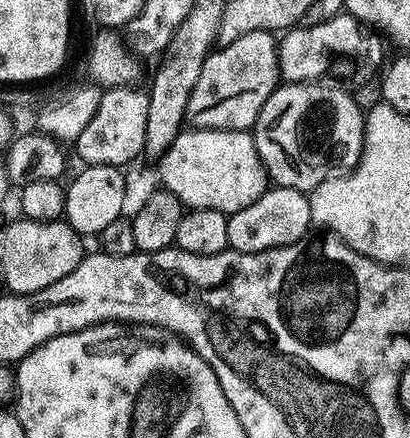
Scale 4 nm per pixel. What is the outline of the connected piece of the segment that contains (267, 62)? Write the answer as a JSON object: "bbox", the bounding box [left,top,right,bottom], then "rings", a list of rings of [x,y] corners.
{"bbox":[188,30,280,130],"rings":[[[268,30],[239,34],[236,40],[211,50],[204,60],[204,68],[200,68],[200,80],[196,80],[196,88],[192,88],[190,93],[188,114],[191,119],[194,117],[193,125],[211,130],[250,130],[260,116],[260,108],[264,108],[268,96],[272,96],[274,89],[280,85],[278,50],[279,39]]]}

